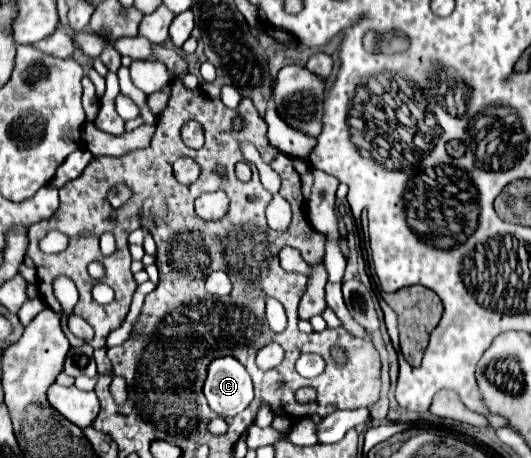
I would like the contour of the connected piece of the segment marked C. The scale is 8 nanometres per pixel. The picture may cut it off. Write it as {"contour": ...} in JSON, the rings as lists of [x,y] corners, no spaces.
{"contour":[[[232,356],[226,358],[218,358],[208,366],[208,378],[204,382],[204,396],[208,398],[208,406],[222,418],[232,418],[236,414],[240,414],[254,398],[252,392],[252,380],[248,370]]]}

